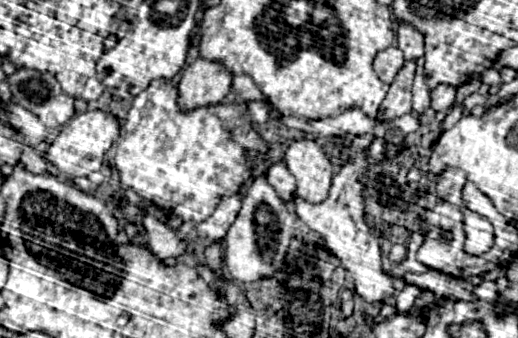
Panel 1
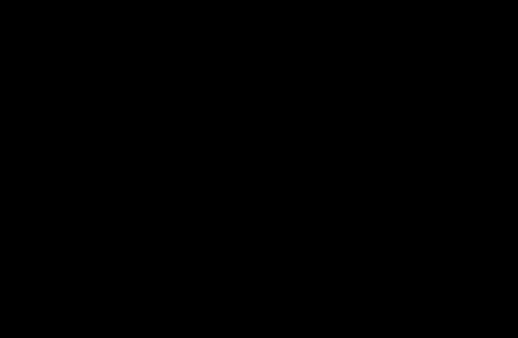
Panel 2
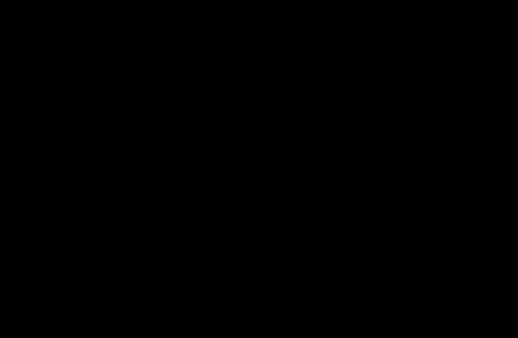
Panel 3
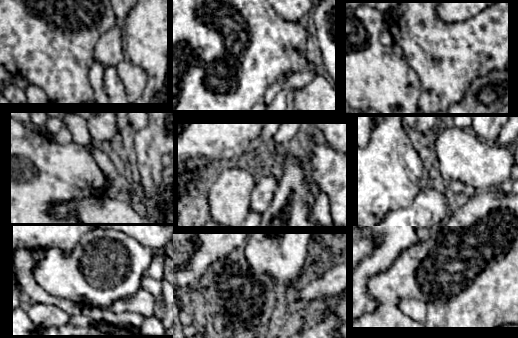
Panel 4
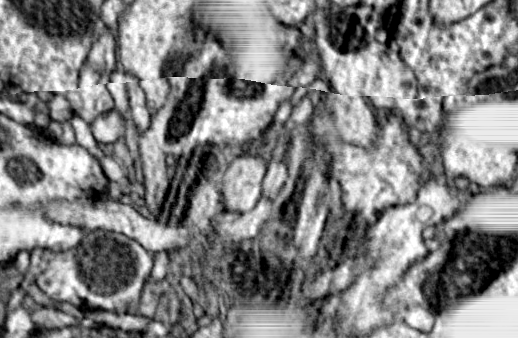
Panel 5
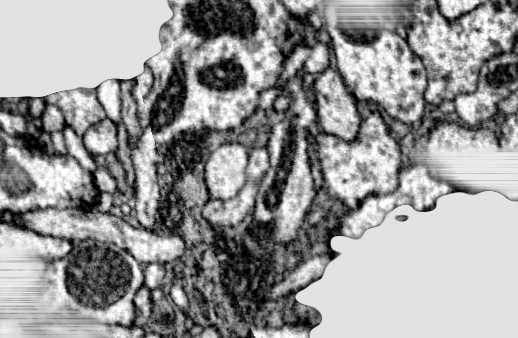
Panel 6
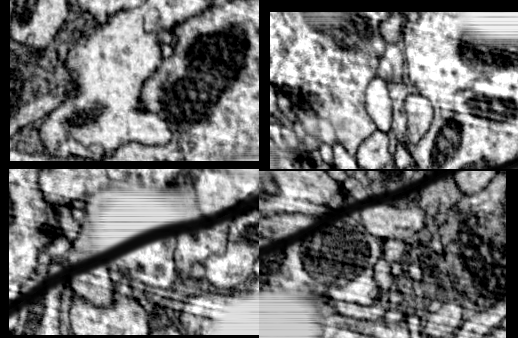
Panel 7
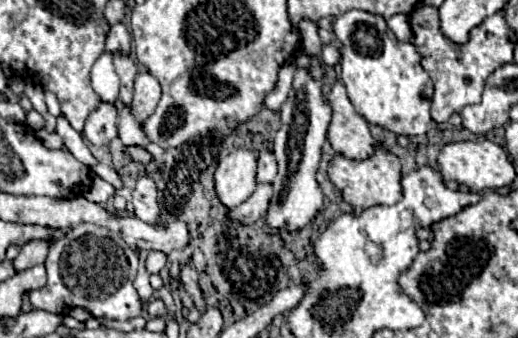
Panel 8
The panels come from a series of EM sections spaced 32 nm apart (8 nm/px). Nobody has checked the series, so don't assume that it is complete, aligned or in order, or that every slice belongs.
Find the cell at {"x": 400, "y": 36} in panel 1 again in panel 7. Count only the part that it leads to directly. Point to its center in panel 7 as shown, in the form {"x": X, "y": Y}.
{"x": 391, "y": 67}

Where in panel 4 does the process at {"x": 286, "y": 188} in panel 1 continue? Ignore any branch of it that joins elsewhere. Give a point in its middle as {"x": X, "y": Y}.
{"x": 265, "y": 191}

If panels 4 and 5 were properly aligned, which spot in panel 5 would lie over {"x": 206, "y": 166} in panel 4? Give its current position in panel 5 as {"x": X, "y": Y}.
{"x": 215, "y": 155}

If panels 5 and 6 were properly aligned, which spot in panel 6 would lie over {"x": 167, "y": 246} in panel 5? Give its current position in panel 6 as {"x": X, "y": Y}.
{"x": 158, "y": 257}

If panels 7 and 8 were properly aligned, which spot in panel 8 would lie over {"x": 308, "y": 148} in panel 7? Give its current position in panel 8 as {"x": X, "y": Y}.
{"x": 33, "y": 122}

